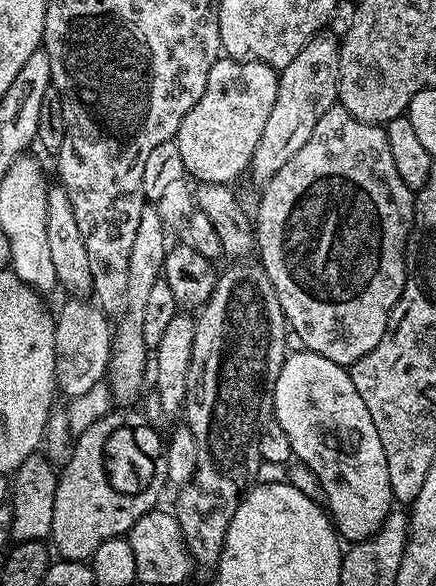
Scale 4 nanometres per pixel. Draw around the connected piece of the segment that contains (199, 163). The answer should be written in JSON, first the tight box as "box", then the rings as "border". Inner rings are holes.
{"box":[175,58,278,185],"border":[[[218,58],[215,66],[211,66],[211,74],[207,74],[207,90],[203,90],[203,98],[199,98],[199,102],[195,102],[195,106],[191,106],[191,110],[187,110],[187,114],[183,118],[183,122],[179,126],[175,137],[179,146],[179,155],[183,157],[183,166],[186,173],[190,177],[194,176],[194,181],[203,184],[227,184],[232,185],[233,180],[237,179],[245,170],[253,163],[253,155],[255,154],[255,146],[259,146],[259,138],[263,134],[263,126],[267,126],[267,117],[271,114],[271,106],[275,106],[275,94],[277,93],[277,77],[278,69],[267,66],[258,60],[235,60],[232,58]]]}

